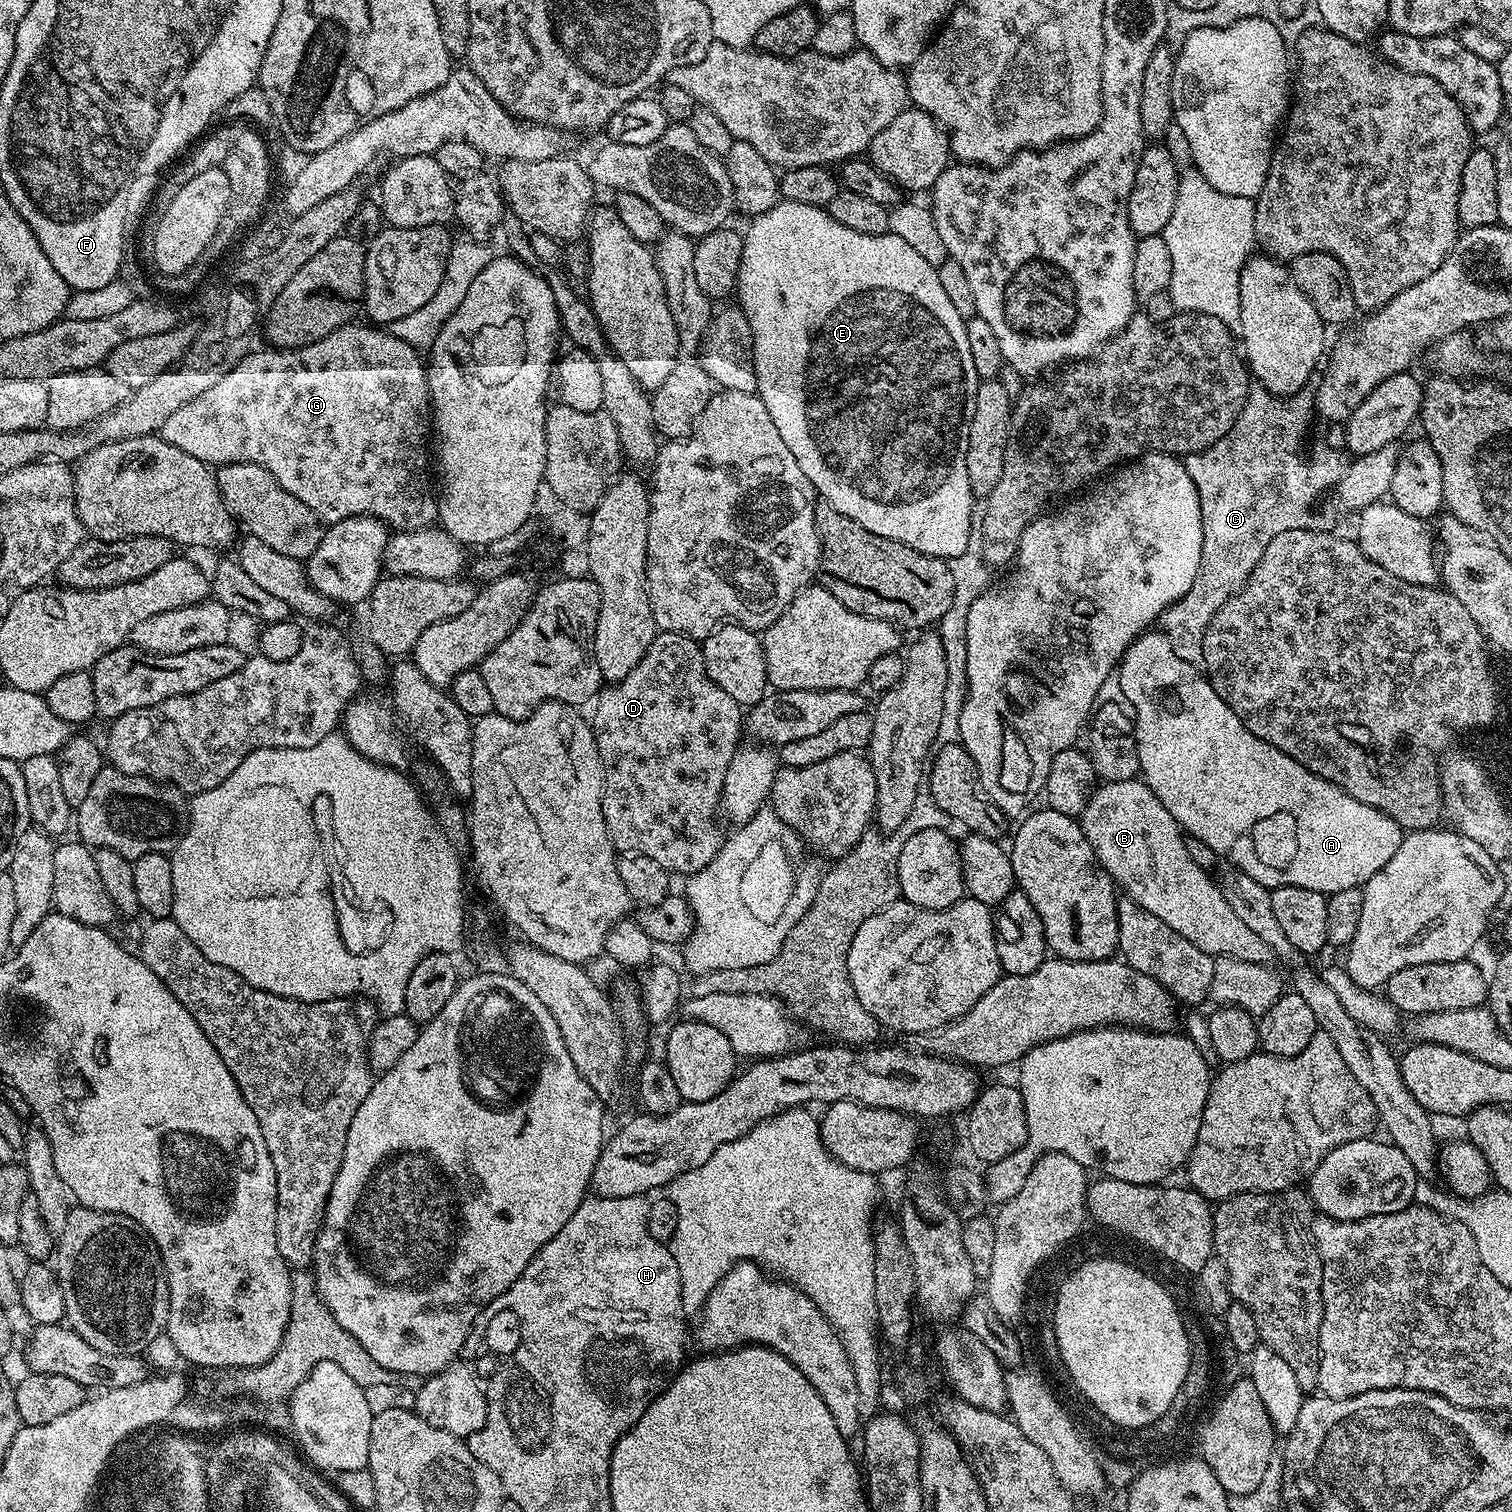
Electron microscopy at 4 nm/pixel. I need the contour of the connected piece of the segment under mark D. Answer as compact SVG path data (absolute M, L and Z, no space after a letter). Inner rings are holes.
M660 632L655 638L654 642L650 642L650 650L646 650L646 654L642 654L642 662L638 662L638 666L634 666L634 670L630 670L630 674L626 674L626 678L622 678L617 684L608 684L595 697L594 705L596 709L593 710L592 716L590 712L590 723L592 725L592 733L596 739L596 745L598 746L598 754L600 755L600 761L604 767L604 793L602 794L602 818L606 818L606 830L610 834L612 839L612 846L616 849L617 853L623 854L626 852L637 852L638 854L646 854L646 858L654 858L654 862L658 862L658 866L662 866L670 874L676 874L681 872L684 878L693 876L694 873L703 870L708 863L710 863L714 857L718 854L718 850L724 844L726 839L725 833L720 833L720 828L716 825L716 812L721 811L722 797L724 794L724 779L726 778L726 766L730 766L730 758L734 758L738 743L740 741L740 728L742 732L742 705L738 702L734 702L734 698L730 698L730 694L726 694L726 690L722 690L722 686L718 686L710 678L710 674L706 674L706 662L704 661L704 649L697 641L691 640L689 636L683 636L682 634L674 634L673 632Z

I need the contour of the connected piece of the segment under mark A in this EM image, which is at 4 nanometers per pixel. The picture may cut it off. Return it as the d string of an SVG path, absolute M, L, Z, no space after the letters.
M1149 630L1138 637L1129 648L1124 649L1124 658L1118 668L1118 677L1120 676L1121 682L1124 683L1124 696L1132 703L1131 711L1134 713L1140 763L1139 775L1144 783L1150 786L1150 790L1154 790L1158 802L1162 802L1162 806L1170 810L1170 818L1174 818L1174 822L1178 822L1185 833L1206 842L1217 857L1228 856L1229 862L1232 863L1229 865L1233 869L1246 873L1269 890L1282 886L1302 886L1306 890L1331 894L1338 890L1360 888L1370 878L1374 878L1374 874L1378 874L1378 870L1382 870L1382 866L1386 866L1390 858L1394 858L1394 850L1398 850L1398 846L1404 841L1405 833L1390 817L1358 802L1358 798L1350 798L1350 794L1343 792L1331 780L1324 780L1318 774L1306 770L1297 760L1282 754L1282 750L1270 746L1270 742L1250 734L1250 730L1246 730L1246 726L1238 718L1238 714L1234 714L1234 710L1226 706L1222 698L1218 698L1207 675L1197 665L1182 662L1182 658L1173 654L1170 638L1164 635L1163 631Z

